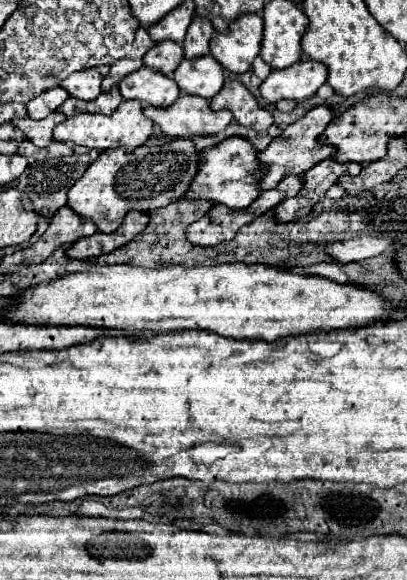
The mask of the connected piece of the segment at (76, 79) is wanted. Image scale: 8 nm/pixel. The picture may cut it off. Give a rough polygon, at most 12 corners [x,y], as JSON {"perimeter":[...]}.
{"perimeter":[[108,66],[70,74],[62,88],[80,100],[96,98]]}

